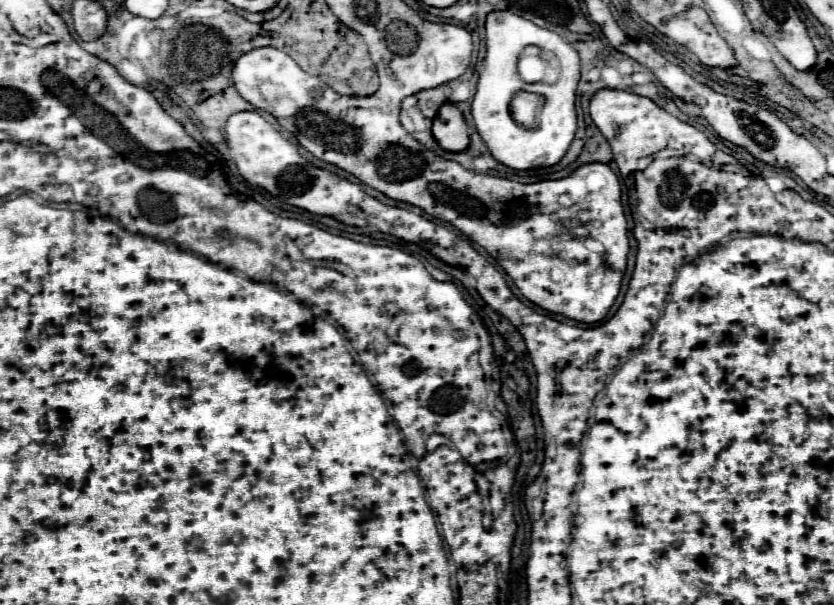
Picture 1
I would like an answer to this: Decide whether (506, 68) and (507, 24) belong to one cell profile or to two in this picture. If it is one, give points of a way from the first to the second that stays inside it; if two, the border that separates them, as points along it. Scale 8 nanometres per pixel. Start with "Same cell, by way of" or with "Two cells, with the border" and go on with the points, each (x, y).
Same cell, by way of (508, 46)

